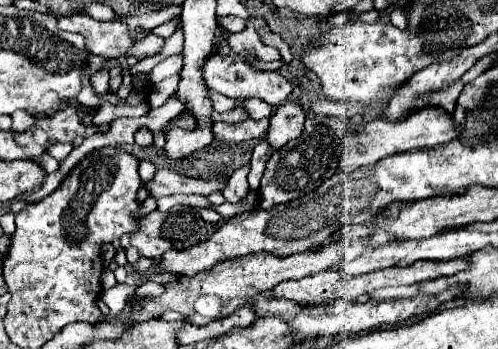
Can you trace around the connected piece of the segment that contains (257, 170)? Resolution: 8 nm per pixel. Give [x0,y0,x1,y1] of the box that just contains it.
[249,139,271,189]

